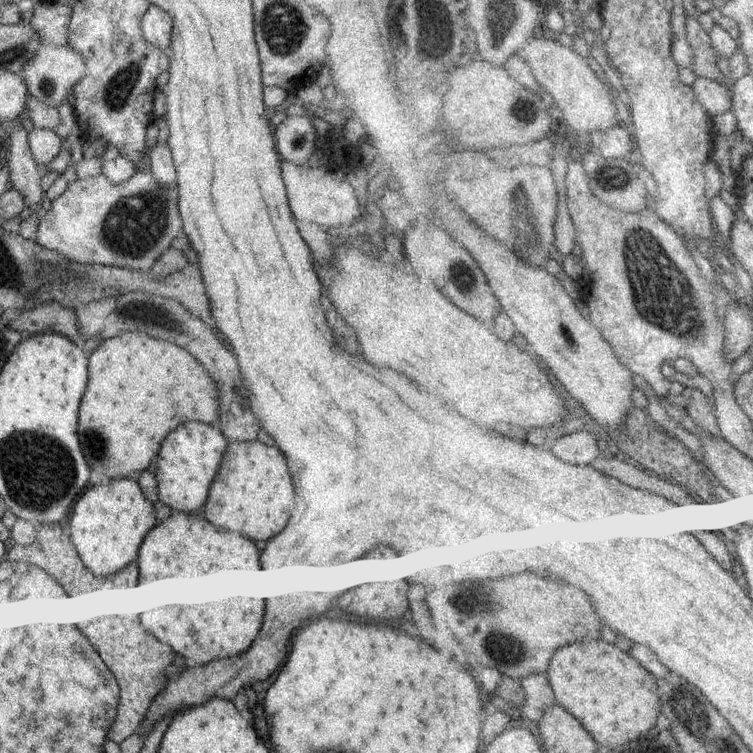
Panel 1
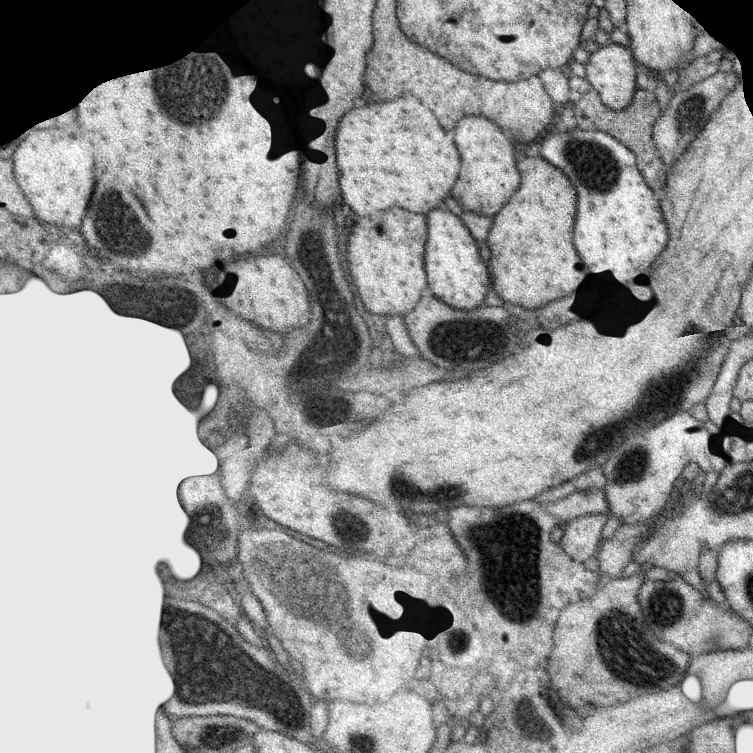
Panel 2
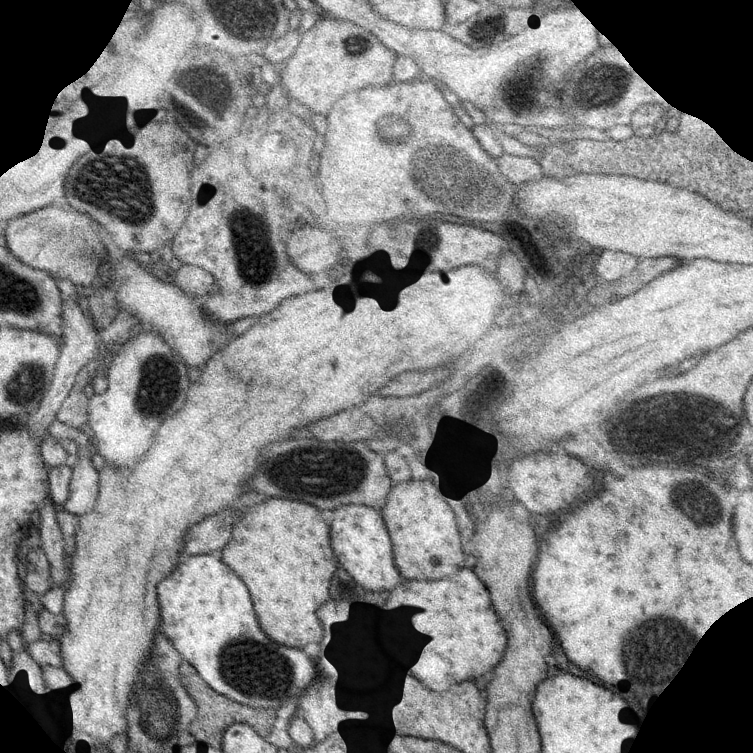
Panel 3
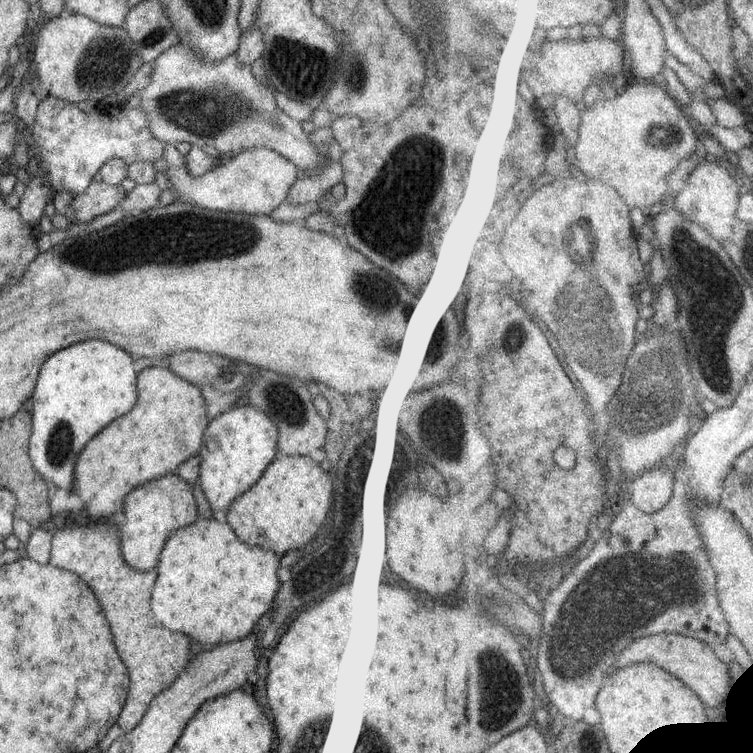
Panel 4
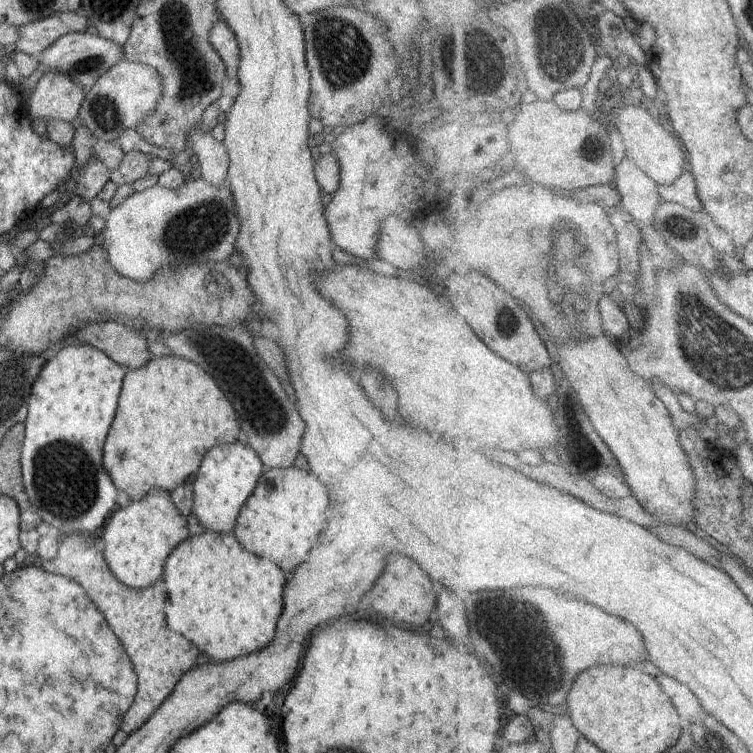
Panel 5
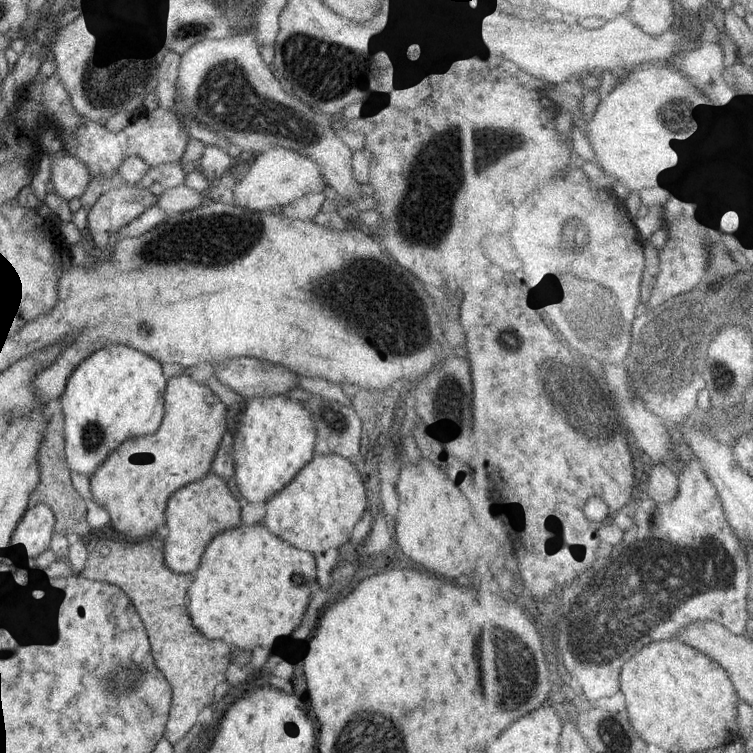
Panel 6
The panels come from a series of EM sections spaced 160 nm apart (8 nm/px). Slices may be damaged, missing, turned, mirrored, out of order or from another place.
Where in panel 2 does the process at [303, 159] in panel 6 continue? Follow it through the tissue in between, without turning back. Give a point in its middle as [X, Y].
[641, 473]

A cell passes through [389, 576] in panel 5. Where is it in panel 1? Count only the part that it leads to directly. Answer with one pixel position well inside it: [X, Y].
[381, 595]

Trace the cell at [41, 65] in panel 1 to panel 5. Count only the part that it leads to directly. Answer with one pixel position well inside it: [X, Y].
[128, 92]

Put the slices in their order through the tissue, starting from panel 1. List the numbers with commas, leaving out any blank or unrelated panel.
1, 5, 3, 2, 4, 6

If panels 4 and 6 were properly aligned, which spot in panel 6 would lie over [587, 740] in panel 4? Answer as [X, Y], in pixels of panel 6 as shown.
[609, 724]

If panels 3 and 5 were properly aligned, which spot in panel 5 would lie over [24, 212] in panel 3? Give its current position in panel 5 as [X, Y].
[268, 2]

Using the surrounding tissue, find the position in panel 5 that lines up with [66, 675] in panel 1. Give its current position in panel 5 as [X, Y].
[80, 669]

